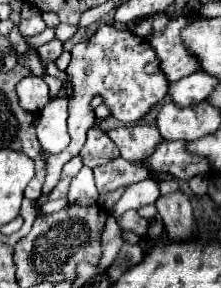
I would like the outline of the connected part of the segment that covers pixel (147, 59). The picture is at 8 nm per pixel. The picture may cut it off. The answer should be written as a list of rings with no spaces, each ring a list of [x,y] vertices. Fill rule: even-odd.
[[[100,25],[90,39],[72,47],[72,61],[66,73],[70,75],[74,85],[74,91],[68,97],[68,131],[72,141],[66,151],[58,153],[58,157],[50,157],[48,153],[44,153],[48,163],[48,175],[46,175],[42,195],[48,195],[54,189],[54,185],[60,179],[60,171],[64,163],[80,153],[86,135],[78,135],[78,131],[84,133],[92,127],[90,99],[94,95],[100,95],[104,99],[104,105],[108,105],[112,117],[116,117],[122,123],[138,121],[168,95],[168,81],[166,77],[162,77],[162,73],[158,73],[158,57],[154,57],[150,43],[130,31],[120,31],[110,25]]]

